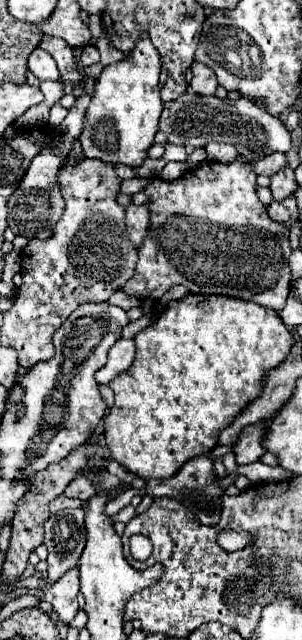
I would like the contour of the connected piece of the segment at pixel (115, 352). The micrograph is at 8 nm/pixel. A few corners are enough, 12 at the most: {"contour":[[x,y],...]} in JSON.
{"contour":[[120,338],[108,362],[96,372],[98,384],[108,384],[132,366],[134,340]]}

